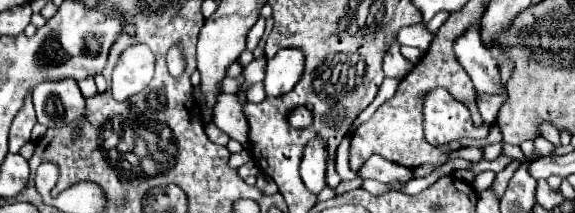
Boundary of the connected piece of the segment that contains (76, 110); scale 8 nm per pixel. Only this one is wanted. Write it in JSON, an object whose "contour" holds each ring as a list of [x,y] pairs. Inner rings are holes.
{"contour":[[[74,79],[42,81],[34,87],[34,107],[38,123],[62,127],[84,115],[86,101]]]}

